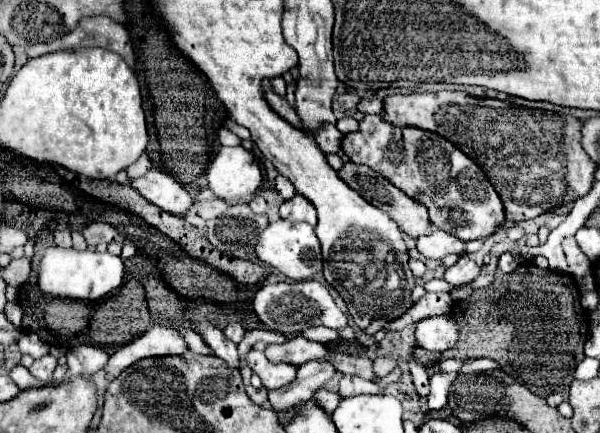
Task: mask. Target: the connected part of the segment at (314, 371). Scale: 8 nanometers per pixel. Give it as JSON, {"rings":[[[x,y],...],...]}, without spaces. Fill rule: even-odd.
{"rings":[[[326,360],[306,362],[304,366],[298,368],[298,376],[292,384],[268,392],[268,402],[276,412],[284,410],[284,408],[290,408],[298,402],[304,402],[304,400],[312,398],[316,388],[330,382],[334,374],[336,374],[334,366]]]}

